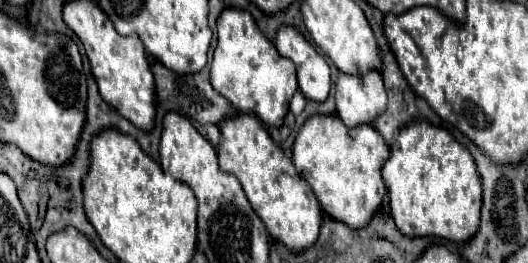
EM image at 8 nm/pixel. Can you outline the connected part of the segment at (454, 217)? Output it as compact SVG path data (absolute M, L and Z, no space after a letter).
M430 121L404 125L390 147L382 177L390 193L390 213L400 233L408 237L436 235L454 243L464 243L474 237L482 207L480 175L470 151L444 127Z

